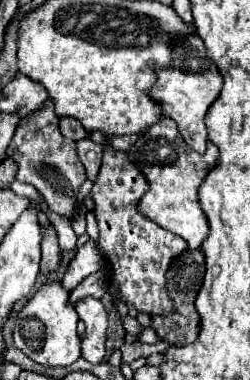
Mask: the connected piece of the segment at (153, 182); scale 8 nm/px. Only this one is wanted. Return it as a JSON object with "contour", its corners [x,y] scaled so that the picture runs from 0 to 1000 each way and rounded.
{"contour":[[[644,311],[636,321],[596,332],[500,405],[516,426],[532,426],[596,479],[596,500],[556,526],[548,553],[572,558],[572,568],[612,579],[620,589],[636,589],[644,600],[724,621],[764,658],[796,658],[804,637],[836,616],[836,589],[796,542],[788,505],[812,468],[876,416],[868,384],[852,384],[852,411],[844,400],[796,405],[732,374],[692,316]]]}

